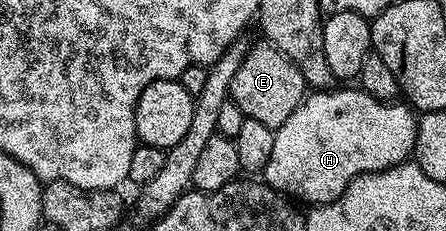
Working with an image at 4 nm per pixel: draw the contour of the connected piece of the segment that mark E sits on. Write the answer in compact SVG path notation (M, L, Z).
M259 41L256 47L248 50L241 61L241 69L233 76L231 82L230 102L235 103L244 117L253 121L261 121L261 125L269 125L272 129L285 125L289 121L289 113L301 105L309 88L305 77L301 77L301 69L289 61L266 41Z

